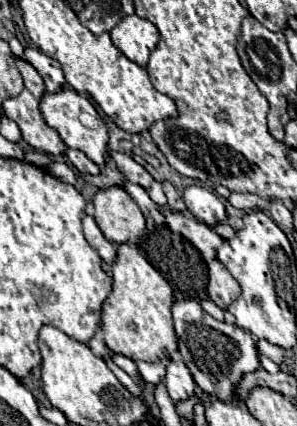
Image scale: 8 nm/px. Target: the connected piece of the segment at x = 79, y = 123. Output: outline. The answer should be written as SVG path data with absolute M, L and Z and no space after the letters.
M63 89L59 93L45 93L45 97L41 101L41 111L43 111L47 125L57 129L57 133L61 135L61 139L65 141L67 147L83 151L99 167L105 165L107 139L109 139L107 127L87 97L81 97L73 89Z

